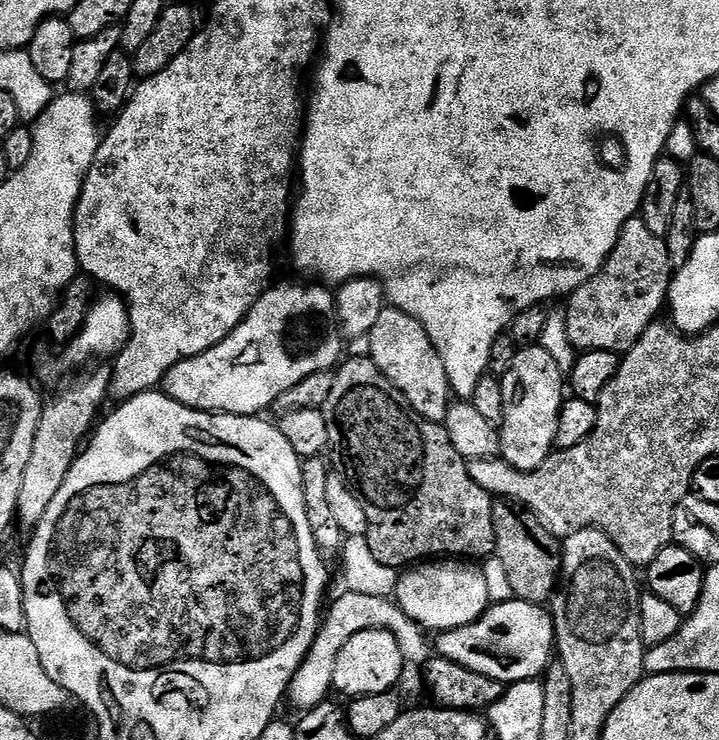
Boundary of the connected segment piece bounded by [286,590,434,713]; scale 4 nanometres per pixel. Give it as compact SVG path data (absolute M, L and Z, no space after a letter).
M349 590L342 591L336 601L327 605L323 613L320 629L316 631L314 642L306 654L306 658L298 666L294 678L288 684L287 699L292 699L292 704L300 708L301 713L309 712L314 706L325 703L328 695L333 695L334 689L334 665L338 663L338 654L354 634L362 634L366 630L386 630L394 634L394 638L400 643L400 649L405 661L409 665L423 666L434 655L434 644L429 633L415 624L411 618L402 611L395 599L389 597L374 597L373 595L358 594Z

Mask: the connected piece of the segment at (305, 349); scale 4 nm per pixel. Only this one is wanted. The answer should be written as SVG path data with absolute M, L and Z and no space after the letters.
M308 283L312 284L305 288L300 284L280 284L277 288L272 286L265 290L244 321L226 339L218 342L218 346L194 358L180 360L178 366L168 371L162 385L164 395L187 408L197 408L199 412L254 416L263 413L263 408L271 409L279 396L298 386L302 378L310 378L310 374L319 372L332 372L345 355L346 343L336 319L336 298L323 283Z

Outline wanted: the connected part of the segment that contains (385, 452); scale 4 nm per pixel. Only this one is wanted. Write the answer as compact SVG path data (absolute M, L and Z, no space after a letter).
M361 354L357 360L345 359L343 363L335 369L334 372L334 390L330 390L330 398L324 403L324 413L326 414L326 426L330 426L330 448L334 453L340 455L339 467L342 469L342 475L348 481L353 492L364 501L366 518L368 519L367 540L374 554L374 558L384 566L397 570L407 569L409 566L415 566L421 562L431 561L433 558L488 558L496 551L496 539L494 538L494 518L492 517L492 506L494 497L474 478L470 478L468 461L450 442L450 434L443 424L431 424L426 418L422 418L413 408L408 405L406 398L398 391L391 382L378 370L378 366L367 355Z

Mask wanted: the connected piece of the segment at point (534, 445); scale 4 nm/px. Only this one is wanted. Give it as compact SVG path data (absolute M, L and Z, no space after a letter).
M524 346L503 373L500 385L504 407L504 418L498 428L500 456L507 464L523 472L538 470L556 448L560 412L566 399L566 374L558 370L558 362L554 362L544 348Z

